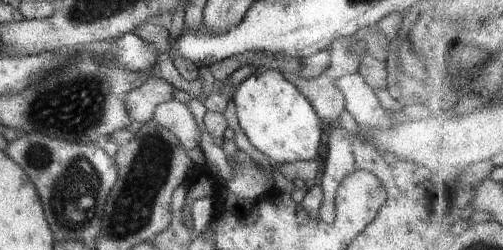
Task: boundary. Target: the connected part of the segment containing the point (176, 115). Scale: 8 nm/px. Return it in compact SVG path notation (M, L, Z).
M177 99L157 105L151 121L172 131L177 141L187 149L193 149L199 142L199 129L195 125L193 116L186 105L178 102Z

